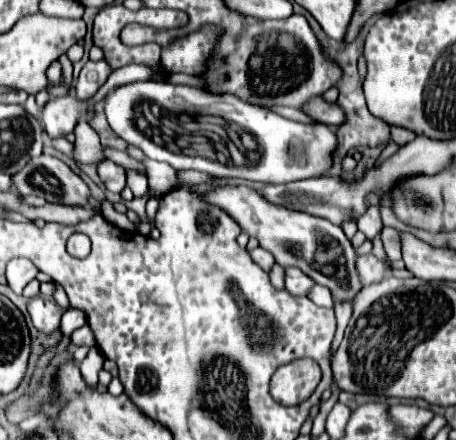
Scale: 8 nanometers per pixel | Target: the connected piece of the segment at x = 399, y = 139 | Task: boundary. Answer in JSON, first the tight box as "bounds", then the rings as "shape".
{"bounds":[390,127,416,145],"shape":[[[390,127],[390,137],[398,143],[398,145],[406,145],[406,143],[410,143],[414,137],[416,137],[416,133],[414,131],[410,131],[410,129],[404,129],[404,127]]]}

